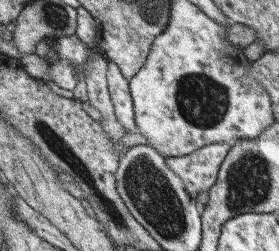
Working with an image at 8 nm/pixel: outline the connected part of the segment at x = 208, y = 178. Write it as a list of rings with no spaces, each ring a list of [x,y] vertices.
[[[214,142],[190,154],[166,157],[166,163],[178,176],[190,198],[194,199],[199,192],[208,191],[215,185],[229,147],[226,142]]]

